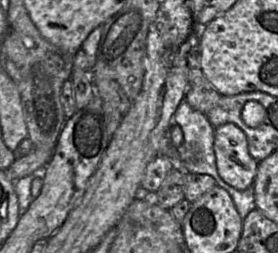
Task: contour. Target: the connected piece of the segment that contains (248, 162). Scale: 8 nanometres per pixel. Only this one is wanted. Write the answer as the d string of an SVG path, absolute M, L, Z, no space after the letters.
M223 124L214 131L216 167L224 182L237 190L253 187L258 163L248 152L244 132L235 124Z

